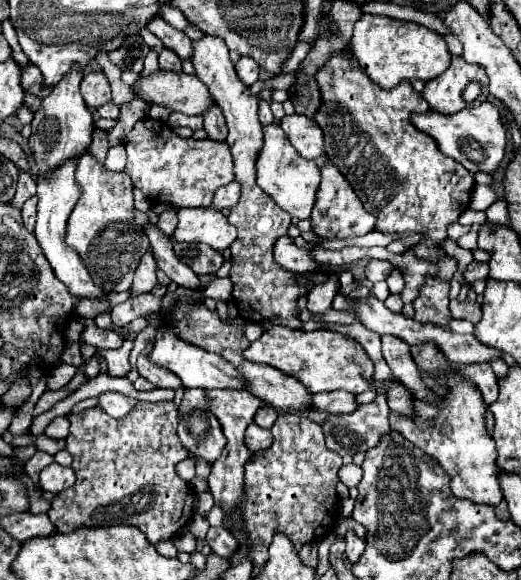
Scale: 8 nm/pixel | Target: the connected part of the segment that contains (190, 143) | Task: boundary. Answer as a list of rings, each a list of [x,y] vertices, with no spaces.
[[[150,116],[138,120],[132,128],[132,132],[124,140],[124,148],[128,154],[124,172],[132,178],[134,186],[144,192],[144,196],[152,198],[154,202],[168,202],[178,208],[210,208],[216,188],[228,184],[234,180],[234,166],[232,166],[232,154],[228,150],[226,142],[212,142],[212,140],[195,140],[180,138],[166,122],[152,120]]]

